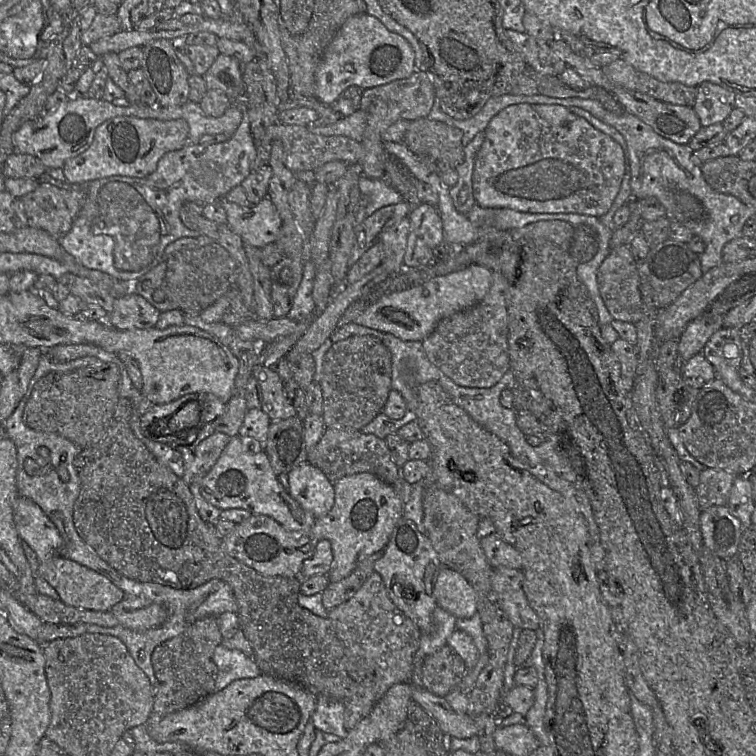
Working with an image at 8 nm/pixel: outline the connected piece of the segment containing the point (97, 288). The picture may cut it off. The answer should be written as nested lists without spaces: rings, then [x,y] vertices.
[[[67,272],[62,275],[57,283],[66,286],[70,293],[78,296],[87,305],[97,305],[103,308],[108,314],[112,312],[115,298],[107,287],[85,277]]]

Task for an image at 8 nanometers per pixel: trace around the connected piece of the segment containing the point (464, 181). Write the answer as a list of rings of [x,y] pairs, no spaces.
[[[480,132],[464,147],[464,162],[456,168],[459,180],[449,191],[456,210],[462,214],[467,214],[477,204],[473,193],[473,173],[476,155],[484,140],[485,133]]]

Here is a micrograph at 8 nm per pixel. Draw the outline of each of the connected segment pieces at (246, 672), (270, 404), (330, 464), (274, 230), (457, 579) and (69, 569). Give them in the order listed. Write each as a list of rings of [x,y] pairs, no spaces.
[[[222,644],[215,648],[212,660],[217,667],[217,675],[214,687],[208,695],[224,689],[235,680],[255,678],[261,674],[253,658]]]
[[[258,364],[254,367],[253,377],[257,379],[262,391],[261,408],[271,421],[297,416],[294,406],[286,396],[284,382],[275,371]]]
[[[327,428],[318,444],[308,452],[307,459],[333,484],[343,477],[364,472],[371,473],[390,485],[401,478],[401,469],[393,461],[386,441],[361,431]]]
[[[268,196],[250,207],[242,207],[225,199],[221,201],[227,225],[241,237],[244,244],[261,249],[278,239],[282,221]]]
[[[441,568],[434,589],[434,597],[439,607],[457,619],[467,619],[478,614],[476,591],[456,570]]]
[[[60,555],[39,563],[38,574],[57,592],[64,604],[77,609],[110,612],[123,598],[123,592],[106,577]]]

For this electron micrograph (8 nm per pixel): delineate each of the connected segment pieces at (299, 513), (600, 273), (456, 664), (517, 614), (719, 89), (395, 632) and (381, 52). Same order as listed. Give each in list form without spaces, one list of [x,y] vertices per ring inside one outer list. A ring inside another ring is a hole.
[[[238,434],[224,448],[216,464],[201,482],[202,496],[220,510],[244,509],[253,515],[273,518],[294,534],[309,535],[315,523],[315,516],[303,509],[279,482],[265,451],[247,453]]]
[[[623,244],[610,251],[597,271],[597,283],[600,296],[611,317],[636,324],[641,318],[643,299],[639,271],[629,245]]]
[[[449,645],[427,656],[422,666],[422,687],[439,697],[457,689],[468,669]]]
[[[495,567],[491,587],[495,603],[515,628],[541,631],[541,622],[523,590],[521,569]]]
[[[702,82],[697,86],[693,109],[701,126],[722,123],[735,107],[736,94],[718,84]]]
[[[375,571],[352,598],[328,611],[327,618],[331,620],[337,636],[348,650],[349,659],[356,664],[357,673],[364,687],[362,696],[354,696],[344,702],[344,727],[348,733],[371,712],[375,703],[391,686],[410,683],[413,659],[420,646],[421,632],[416,624],[391,601],[382,577]]]
[[[358,14],[346,20],[323,52],[315,73],[315,96],[332,106],[350,86],[366,90],[408,78],[414,72],[415,54],[410,43],[390,32],[376,17]]]

